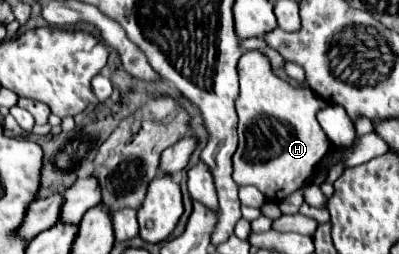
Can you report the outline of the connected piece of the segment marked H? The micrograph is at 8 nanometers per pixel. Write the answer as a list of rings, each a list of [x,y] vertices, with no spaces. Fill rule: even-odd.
[[[258,49],[246,51],[240,57],[238,75],[240,97],[236,99],[236,111],[240,117],[240,145],[232,157],[232,177],[238,187],[252,185],[268,201],[282,201],[302,185],[320,159],[330,151],[330,139],[316,121],[316,113],[326,107],[326,101],[316,97],[312,89],[290,87],[278,79],[272,73],[268,57]]]

